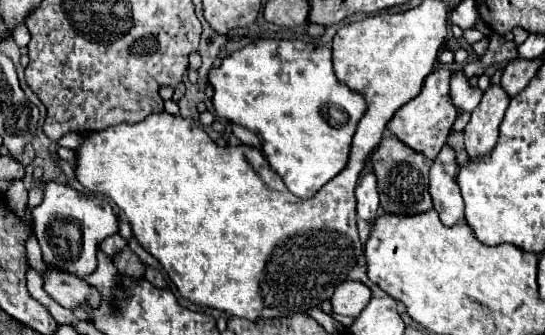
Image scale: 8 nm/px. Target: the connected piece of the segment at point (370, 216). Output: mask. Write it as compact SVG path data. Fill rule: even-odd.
M374 173L362 175L362 179L356 187L356 199L358 199L358 207L356 207L358 217L364 219L368 225L372 225L376 219L376 213L378 213L378 205L380 205Z

